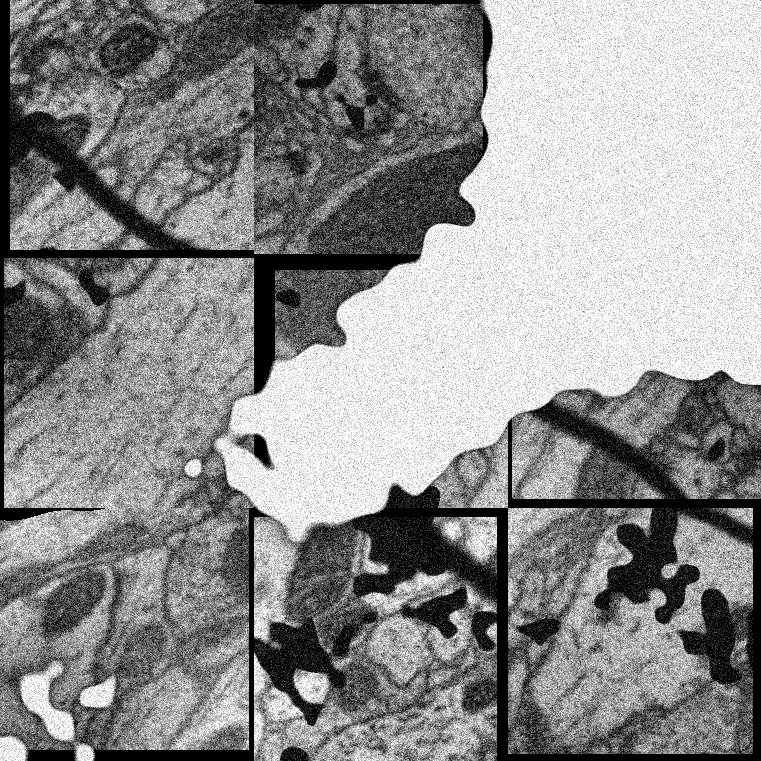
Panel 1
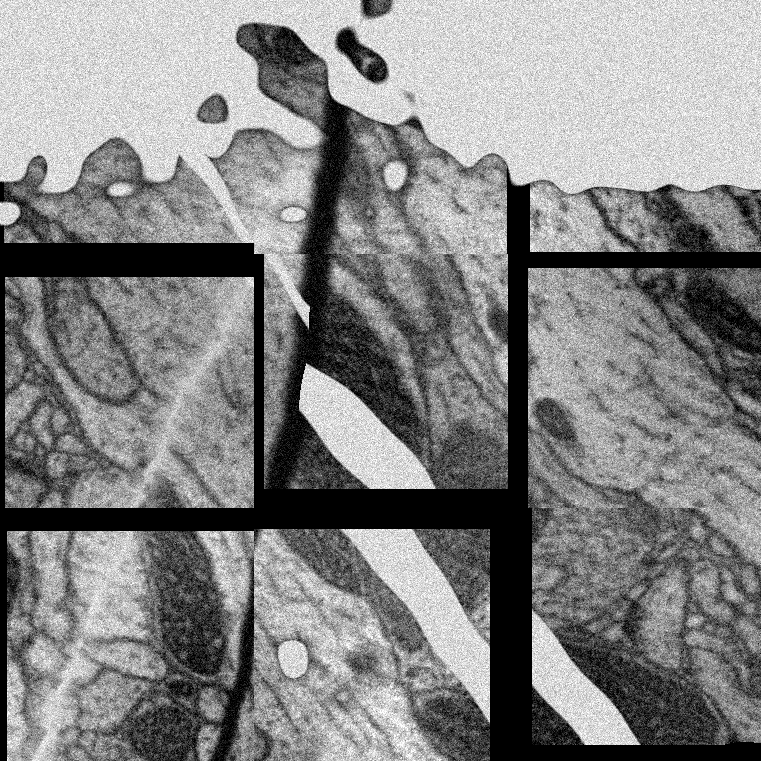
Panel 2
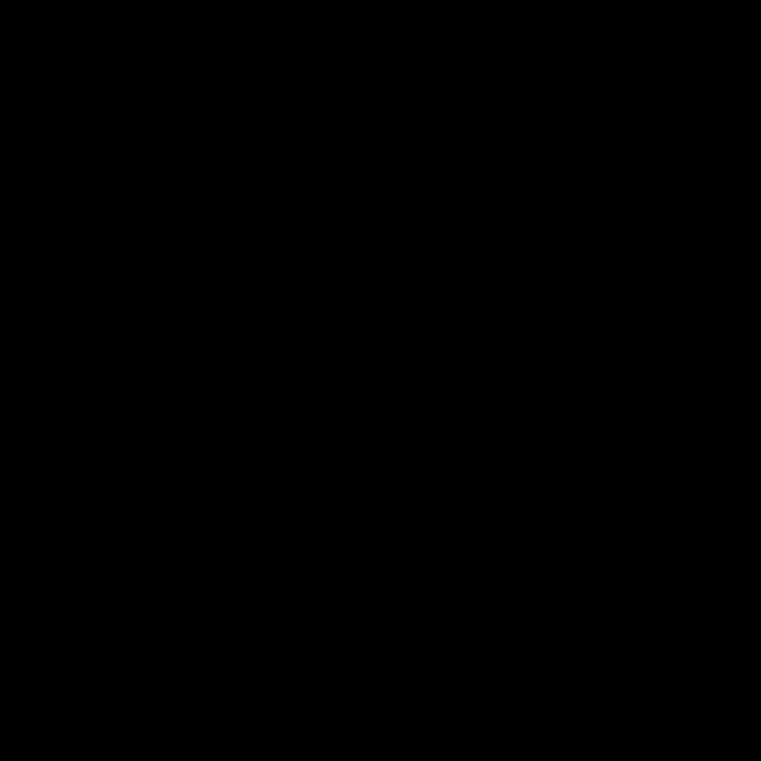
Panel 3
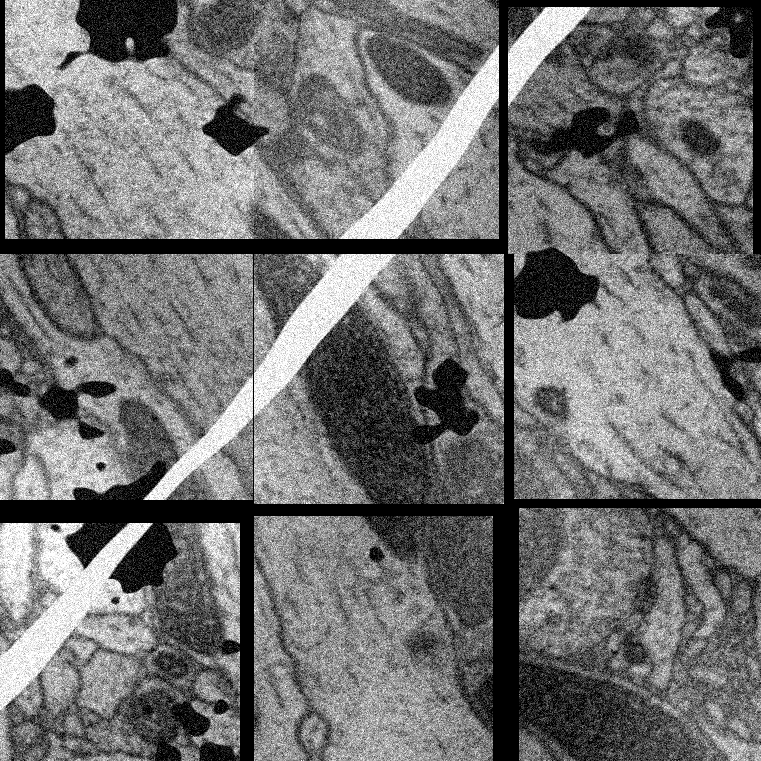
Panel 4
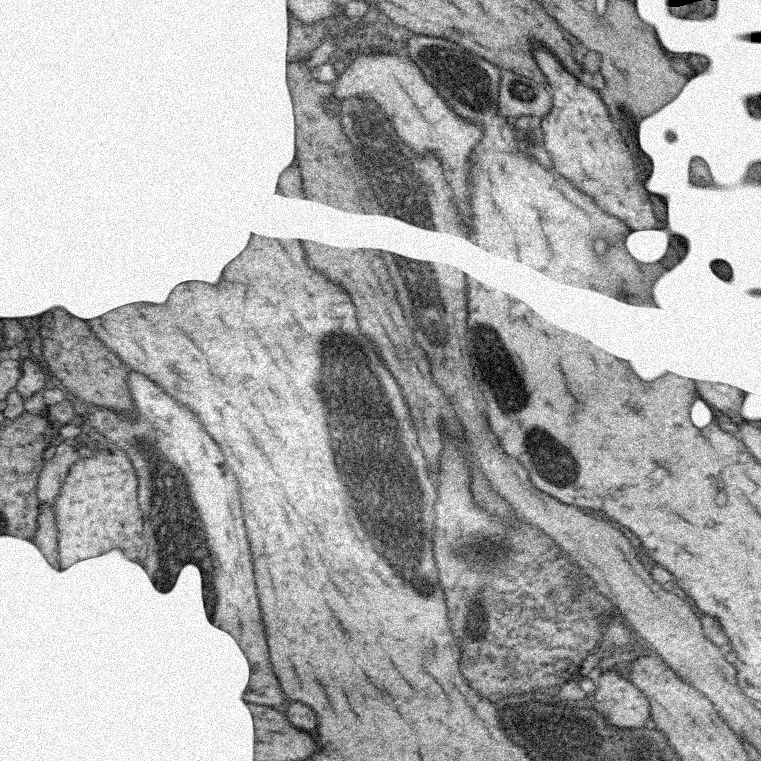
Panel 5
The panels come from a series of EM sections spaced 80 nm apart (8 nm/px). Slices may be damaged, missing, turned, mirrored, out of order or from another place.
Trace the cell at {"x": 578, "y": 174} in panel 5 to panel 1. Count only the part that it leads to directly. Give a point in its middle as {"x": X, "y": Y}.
{"x": 174, "y": 179}

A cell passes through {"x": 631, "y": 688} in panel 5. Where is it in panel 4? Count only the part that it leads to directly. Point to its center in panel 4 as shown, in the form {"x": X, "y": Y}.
{"x": 658, "y": 635}

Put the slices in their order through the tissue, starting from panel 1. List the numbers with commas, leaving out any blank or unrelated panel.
1, 4, 2, 5

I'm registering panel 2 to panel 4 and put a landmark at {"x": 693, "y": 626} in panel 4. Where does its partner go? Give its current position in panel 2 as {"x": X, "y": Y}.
{"x": 704, "y": 596}

